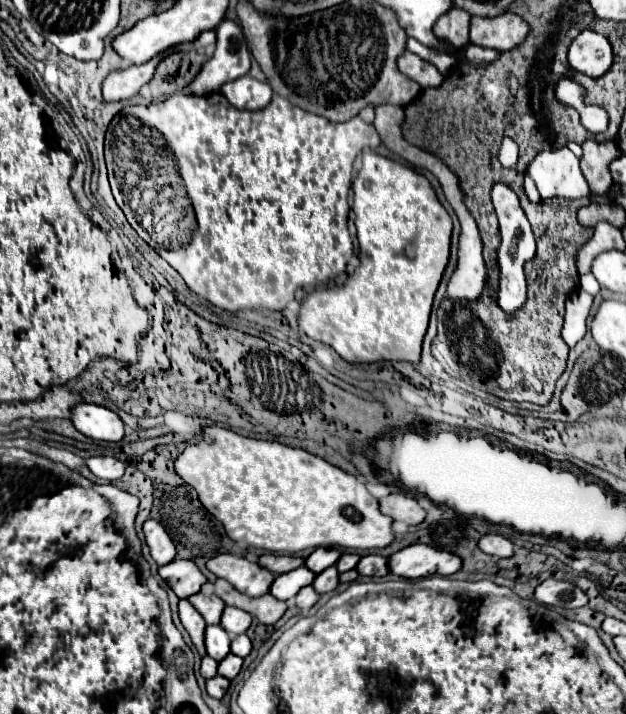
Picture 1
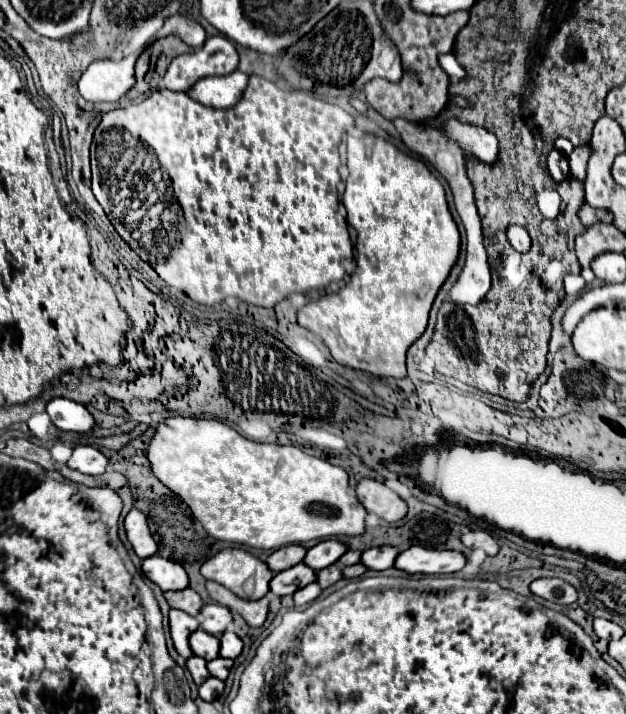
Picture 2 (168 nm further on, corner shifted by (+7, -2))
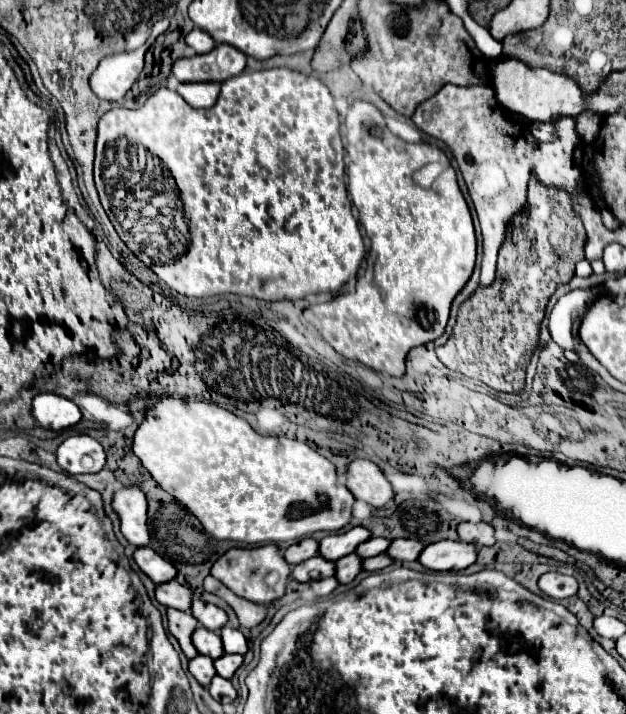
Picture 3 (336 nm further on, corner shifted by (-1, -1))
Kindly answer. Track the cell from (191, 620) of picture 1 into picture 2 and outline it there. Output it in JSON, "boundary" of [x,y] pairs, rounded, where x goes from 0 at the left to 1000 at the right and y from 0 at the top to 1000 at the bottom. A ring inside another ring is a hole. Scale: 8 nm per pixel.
{"boundary":[[[273,853],[270,856],[270,881],[273,881],[276,906],[283,909],[283,915],[289,920],[302,923],[308,917],[308,912],[302,906],[302,889],[318,881],[318,867],[305,864],[305,861],[292,859],[292,856]]]}

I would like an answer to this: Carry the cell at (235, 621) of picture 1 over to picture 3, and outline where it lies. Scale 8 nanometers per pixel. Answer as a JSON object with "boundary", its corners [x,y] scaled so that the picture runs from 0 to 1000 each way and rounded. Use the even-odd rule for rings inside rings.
{"boundary":[[[308,840],[305,860],[318,868],[318,874],[324,874],[331,882],[340,882],[340,885],[350,885],[363,874],[359,854],[324,840]]]}

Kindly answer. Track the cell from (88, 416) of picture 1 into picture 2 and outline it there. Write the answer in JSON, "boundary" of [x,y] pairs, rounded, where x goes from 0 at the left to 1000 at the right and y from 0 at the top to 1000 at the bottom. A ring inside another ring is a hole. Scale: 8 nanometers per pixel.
{"boundary":[[[81,559],[72,567],[72,578],[78,581],[81,592],[97,604],[120,604],[120,606],[139,606],[152,598],[149,584],[136,573],[136,567],[120,564],[113,559]]]}

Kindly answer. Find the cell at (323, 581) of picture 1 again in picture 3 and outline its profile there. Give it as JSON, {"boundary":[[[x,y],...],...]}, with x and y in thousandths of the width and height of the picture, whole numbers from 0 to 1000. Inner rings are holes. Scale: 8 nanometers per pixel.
{"boundary":[[[564,773],[535,787],[535,810],[542,818],[558,818],[577,801],[577,782]]]}

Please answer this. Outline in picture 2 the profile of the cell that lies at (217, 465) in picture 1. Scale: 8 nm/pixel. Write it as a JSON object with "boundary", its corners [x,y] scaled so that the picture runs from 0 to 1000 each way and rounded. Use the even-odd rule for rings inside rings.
{"boundary":[[[270,584],[254,590],[248,609],[241,612],[235,629],[235,643],[241,651],[244,665],[264,679],[270,682],[276,690],[283,690],[308,716],[308,724],[324,735],[324,741],[331,744],[331,749],[350,755],[350,758],[366,758],[366,761],[379,761],[379,763],[391,763],[391,766],[404,766],[404,769],[449,769],[455,763],[481,763],[490,761],[497,755],[526,755],[526,752],[542,752],[542,749],[577,749],[583,744],[583,710],[577,710],[577,704],[570,702],[567,690],[558,685],[558,671],[554,662],[545,654],[535,654],[516,643],[487,637],[481,629],[474,629],[471,623],[427,623],[427,620],[407,620],[401,615],[391,615],[388,609],[382,609],[372,598],[343,590],[343,587],[312,587],[312,584]]]}

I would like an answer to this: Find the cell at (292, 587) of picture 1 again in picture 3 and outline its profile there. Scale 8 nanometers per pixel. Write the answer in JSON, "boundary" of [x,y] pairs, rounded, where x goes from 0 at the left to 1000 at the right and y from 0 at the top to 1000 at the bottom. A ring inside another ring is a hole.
{"boundary":[[[500,779],[481,790],[474,790],[465,801],[465,810],[474,815],[500,815],[500,812],[513,812],[513,810],[526,810],[535,804],[535,790],[522,787],[510,779]]]}

